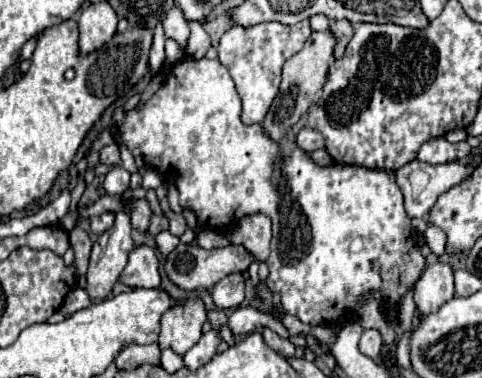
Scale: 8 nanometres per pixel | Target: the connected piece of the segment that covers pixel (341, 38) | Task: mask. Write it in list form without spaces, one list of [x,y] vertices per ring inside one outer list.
[[[336,20],[330,24],[330,32],[336,38],[336,46],[334,46],[334,58],[340,58],[344,54],[344,48],[348,44],[348,40],[352,38],[352,24],[348,20]]]

